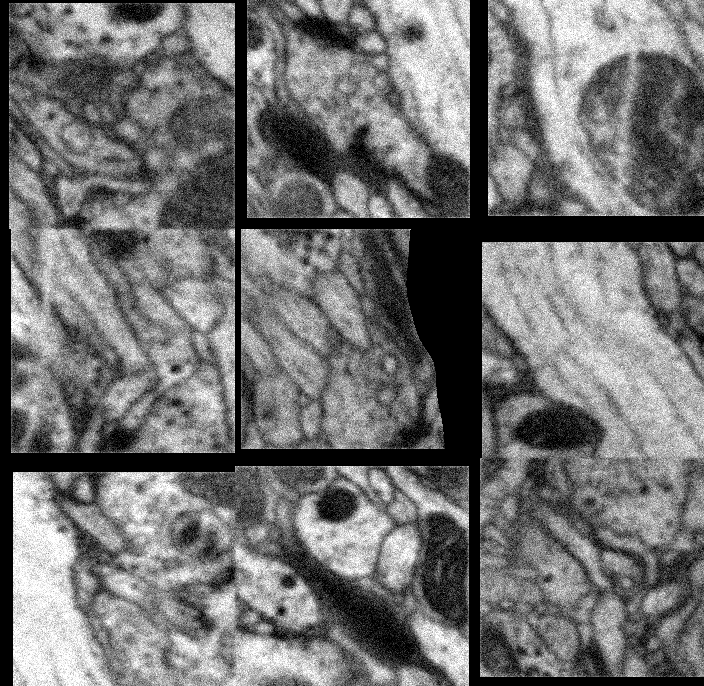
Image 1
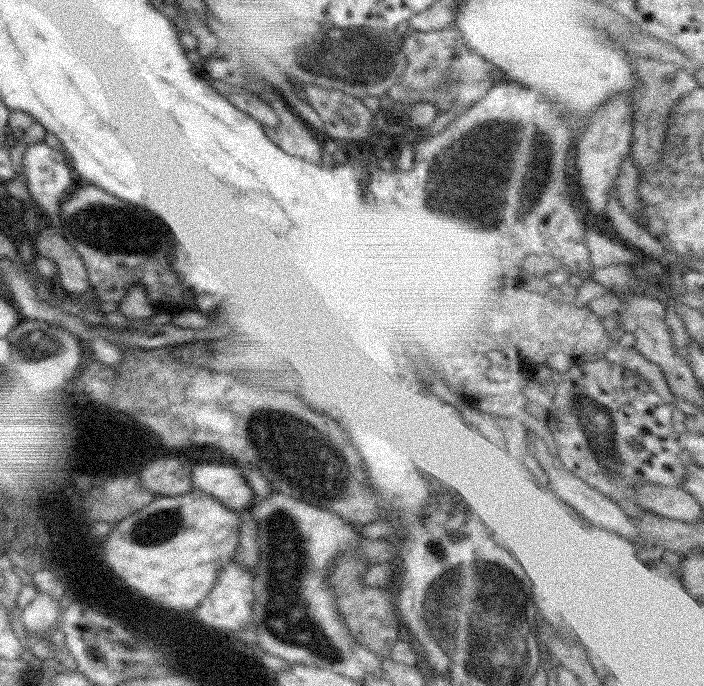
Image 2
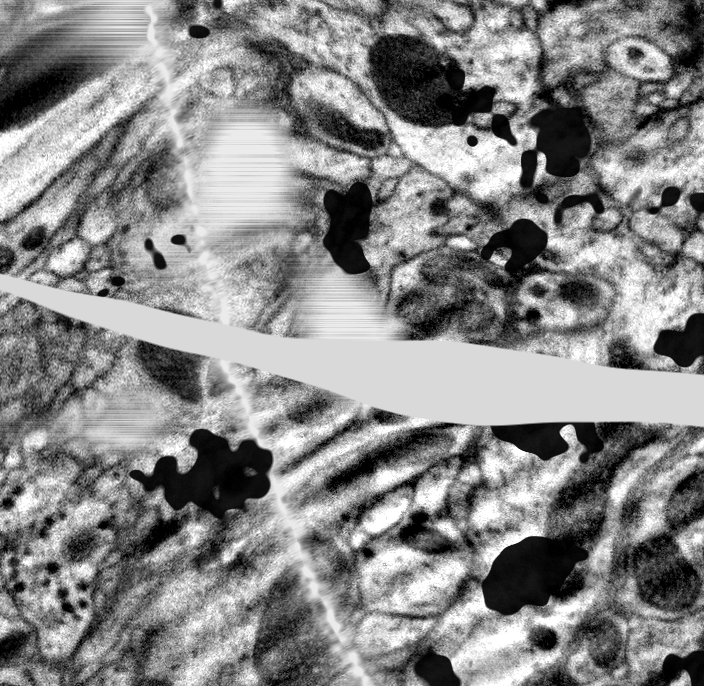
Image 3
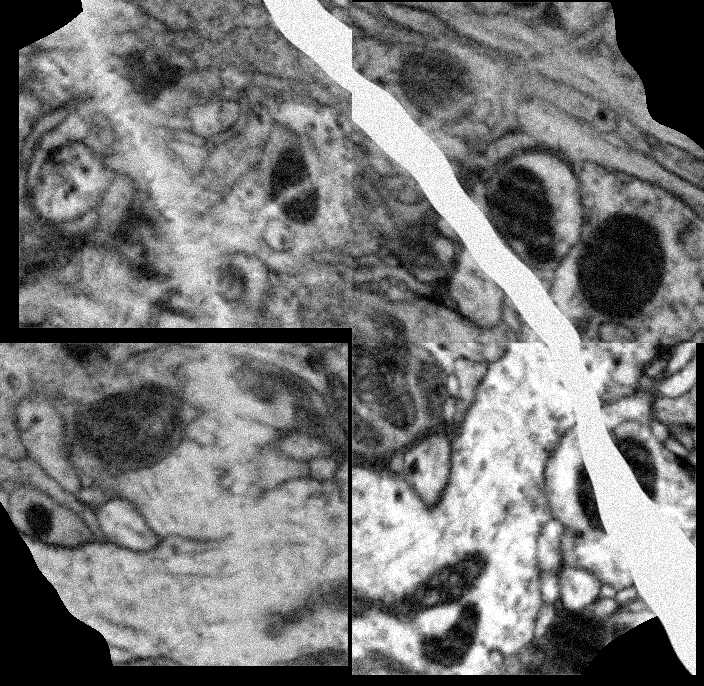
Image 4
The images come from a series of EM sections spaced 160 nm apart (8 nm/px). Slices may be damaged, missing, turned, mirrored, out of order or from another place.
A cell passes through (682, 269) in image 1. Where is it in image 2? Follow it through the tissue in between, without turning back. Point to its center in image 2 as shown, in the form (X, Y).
(355, 62)

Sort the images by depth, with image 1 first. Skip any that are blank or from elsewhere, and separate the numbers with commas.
1, 2, 3, 4

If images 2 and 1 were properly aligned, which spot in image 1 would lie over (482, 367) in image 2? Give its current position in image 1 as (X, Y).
(162, 652)

